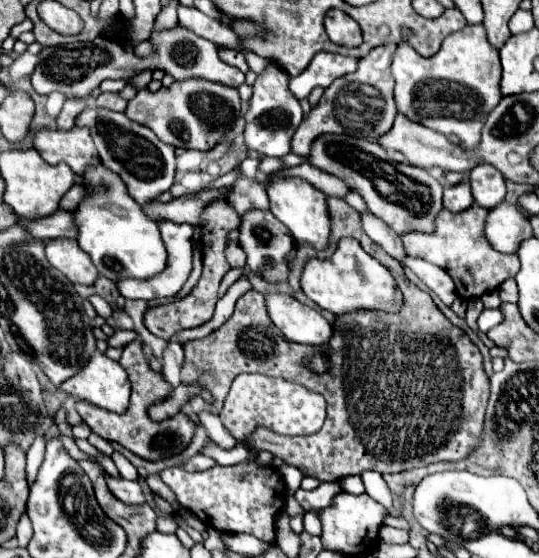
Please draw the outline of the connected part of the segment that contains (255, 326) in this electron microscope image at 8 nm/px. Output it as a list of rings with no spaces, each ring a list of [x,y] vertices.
[[[328,198],[328,208],[332,216],[332,236],[354,236],[362,248],[374,256],[380,264],[388,264],[388,270],[396,278],[402,294],[404,294],[404,308],[400,314],[382,314],[382,312],[354,312],[346,316],[338,316],[334,324],[334,338],[326,346],[318,346],[330,360],[330,368],[318,376],[310,372],[306,360],[316,356],[314,346],[304,346],[296,342],[286,342],[282,332],[270,324],[270,316],[266,312],[266,300],[260,292],[250,290],[242,298],[238,298],[232,318],[214,330],[210,336],[202,340],[190,340],[183,345],[184,364],[180,366],[182,384],[198,384],[200,388],[208,390],[214,396],[214,404],[208,404],[200,396],[192,396],[188,406],[194,414],[206,410],[212,414],[220,414],[222,402],[230,390],[232,380],[242,372],[264,374],[264,376],[284,376],[286,380],[294,380],[302,384],[310,392],[318,392],[328,402],[328,418],[312,436],[280,436],[265,427],[258,427],[250,434],[250,444],[256,450],[268,450],[274,456],[282,458],[286,464],[296,466],[302,470],[304,476],[318,478],[320,482],[334,482],[342,476],[360,474],[362,470],[376,470],[380,474],[388,472],[404,472],[418,466],[426,466],[432,462],[458,462],[470,456],[474,448],[482,442],[484,432],[484,414],[486,404],[490,398],[490,380],[484,372],[484,358],[480,350],[472,344],[468,334],[456,328],[434,304],[430,294],[418,290],[406,274],[402,264],[390,258],[378,244],[374,244],[366,232],[362,232],[362,218],[360,212],[354,210],[342,198]]]

